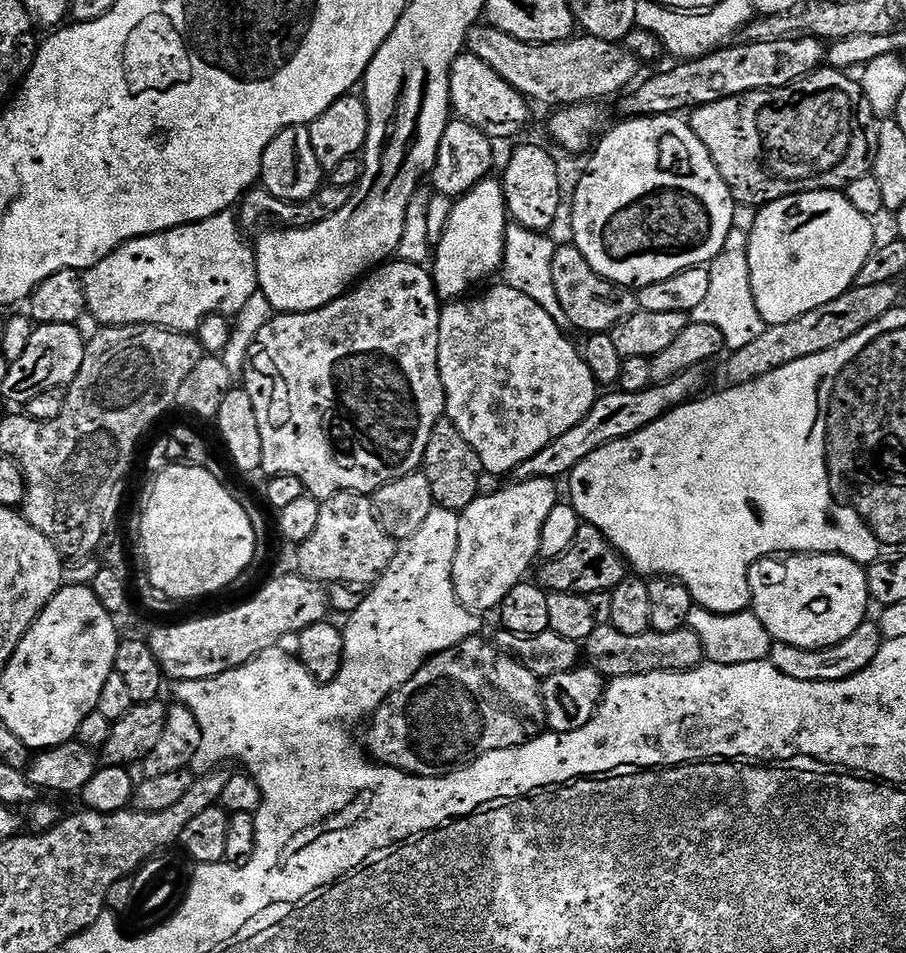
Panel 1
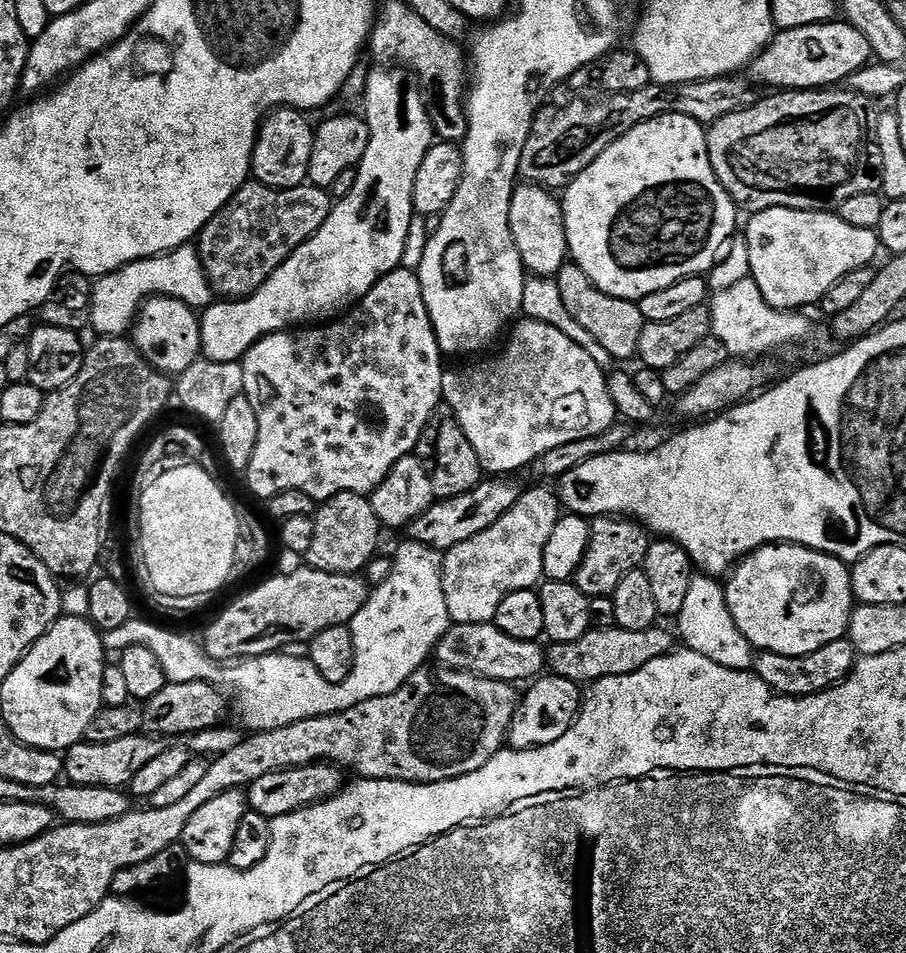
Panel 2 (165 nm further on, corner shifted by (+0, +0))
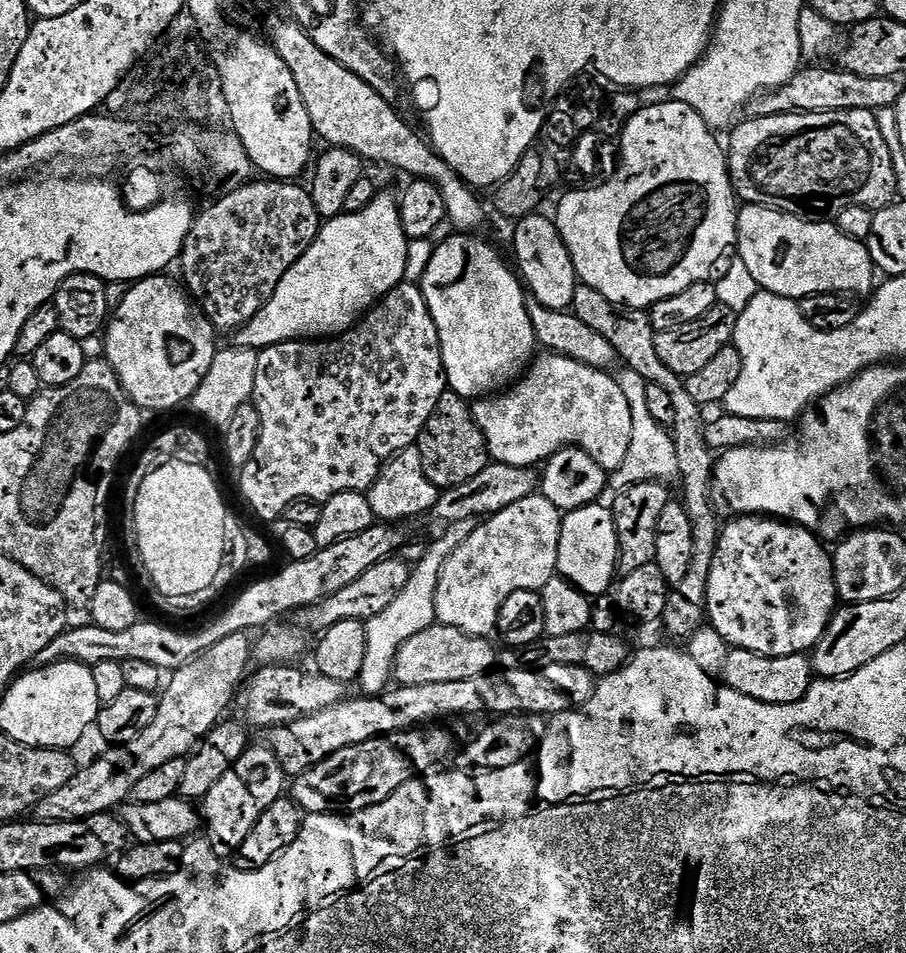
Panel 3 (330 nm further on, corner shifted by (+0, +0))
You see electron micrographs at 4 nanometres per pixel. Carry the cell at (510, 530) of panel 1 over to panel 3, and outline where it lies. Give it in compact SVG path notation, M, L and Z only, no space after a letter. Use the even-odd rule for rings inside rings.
M537 494L506 506L498 514L477 523L475 530L450 554L438 578L434 598L436 619L468 636L491 637L496 630L502 602L518 590L539 592L557 575L558 538L562 513Z

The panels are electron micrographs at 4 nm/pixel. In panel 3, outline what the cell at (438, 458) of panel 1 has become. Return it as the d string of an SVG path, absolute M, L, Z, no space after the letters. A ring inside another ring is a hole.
M446 390L442 398L438 398L438 406L434 406L434 414L430 414L426 426L422 426L420 437L417 438L414 447L418 454L422 454L422 470L426 470L426 478L430 478L430 482L434 482L434 486L441 490L457 488L462 486L462 482L470 482L470 478L482 474L484 467L490 463L486 438L472 417L469 401L451 390Z

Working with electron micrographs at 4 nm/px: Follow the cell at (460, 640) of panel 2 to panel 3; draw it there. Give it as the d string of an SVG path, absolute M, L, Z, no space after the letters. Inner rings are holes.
M439 622L414 634L398 650L392 667L395 683L402 688L426 686L430 682L462 682L462 678L478 678L493 671L498 664L497 649L492 649L491 639L468 636L460 630Z

